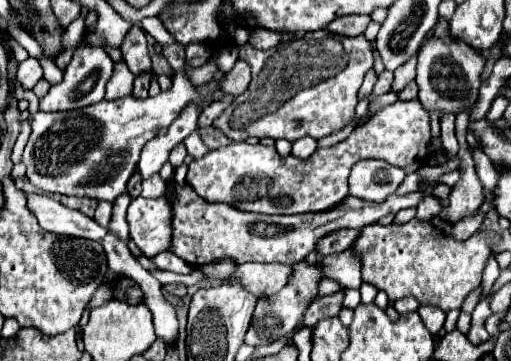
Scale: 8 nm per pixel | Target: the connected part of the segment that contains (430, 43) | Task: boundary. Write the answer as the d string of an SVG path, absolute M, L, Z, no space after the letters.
M438 17L432 37L422 45L418 53L418 73L416 83L420 87L418 99L424 103L426 109L432 109L432 137L438 139L438 113L458 113L462 109L468 109L478 99L478 87L480 87L480 73L484 69L484 57L470 47L468 43L454 39L450 35L450 21L444 17Z

